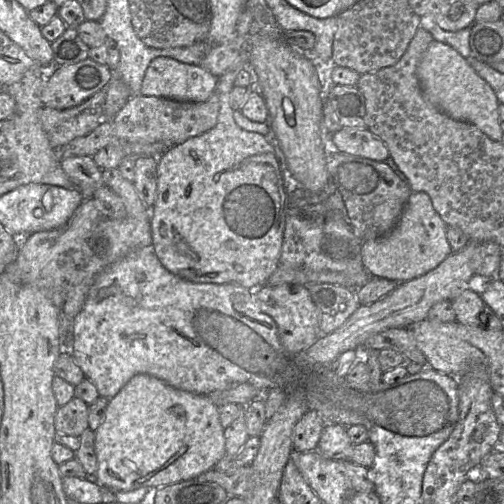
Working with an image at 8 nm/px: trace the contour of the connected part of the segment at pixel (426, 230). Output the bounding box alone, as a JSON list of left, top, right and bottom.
[362,192,451,282]

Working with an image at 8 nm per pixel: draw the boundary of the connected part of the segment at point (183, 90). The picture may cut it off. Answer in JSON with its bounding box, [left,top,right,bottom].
[140,57,217,102]

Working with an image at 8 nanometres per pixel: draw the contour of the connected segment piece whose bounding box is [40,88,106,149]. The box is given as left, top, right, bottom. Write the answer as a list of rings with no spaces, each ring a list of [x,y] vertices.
[[[106,88],[99,90],[78,106],[65,110],[43,107],[42,128],[51,146],[58,149],[92,132],[104,119]]]

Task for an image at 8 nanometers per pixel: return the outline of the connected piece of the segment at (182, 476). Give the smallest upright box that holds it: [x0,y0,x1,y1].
[95,374,261,492]

